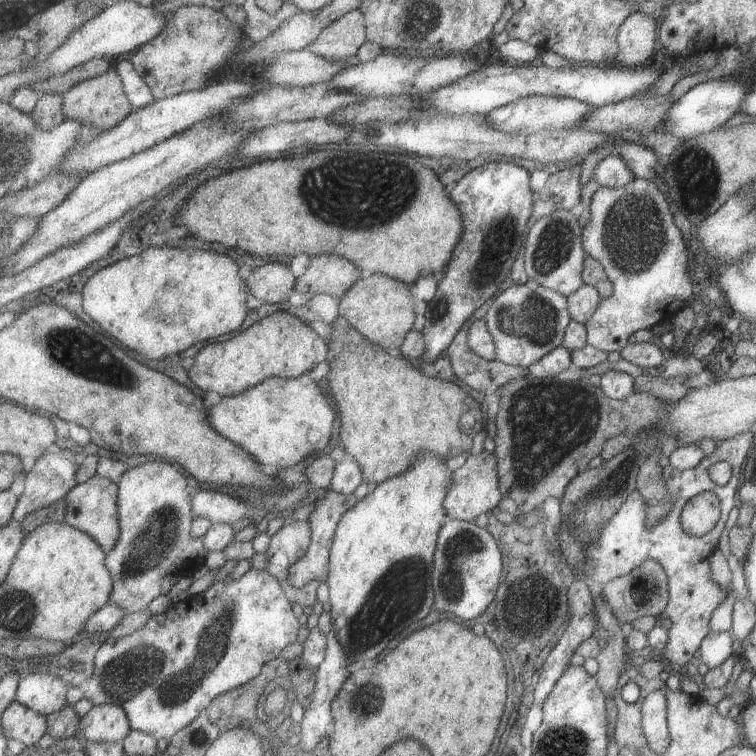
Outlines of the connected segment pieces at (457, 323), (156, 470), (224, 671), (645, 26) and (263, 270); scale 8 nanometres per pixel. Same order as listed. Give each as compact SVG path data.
M503 159L484 163L469 171L450 192L450 197L462 212L464 235L454 248L452 259L438 284L436 297L426 314L422 331L426 340L424 362L434 362L441 352L449 348L463 324L470 323L469 318L475 310L503 290L502 284L506 282L518 252L523 250L532 213L533 194L527 178L529 174L524 167Z
M149 461L131 467L121 479L119 495L120 537L113 550L106 556L107 568L114 577L114 591L110 602L119 605L127 614L147 610L159 595L166 595L181 578L190 577L206 566L207 555L211 552L204 543L204 537L194 537L192 526L194 513L193 491L187 478L175 468L171 461Z
M252 567L242 577L238 579L229 578L218 580L205 592L197 594L183 601L175 602L174 605L165 614L152 615L138 631L125 635L124 637L109 638L100 648L96 656L96 669L93 676L85 682L82 687L84 697L91 700L93 705L112 704L122 706L130 718L130 725L147 734L151 734L157 740L165 738L170 741L177 732L181 731L191 721L194 721L203 712L207 712L210 704L218 698L219 695L232 691L237 687L247 684L250 680L257 678L262 674L263 667L270 660L277 659L281 650L285 650L289 644L299 640L299 628L301 628L299 618L293 612L293 601L287 596L282 582L267 569L259 570Z
M641 11L631 13L618 28L618 51L615 63L623 67L639 67L651 61L651 52L658 47L655 42L657 24L652 16Z
M269 262L265 266L252 268L245 281L255 298L263 303L278 304L287 300L298 278L293 276L287 264Z

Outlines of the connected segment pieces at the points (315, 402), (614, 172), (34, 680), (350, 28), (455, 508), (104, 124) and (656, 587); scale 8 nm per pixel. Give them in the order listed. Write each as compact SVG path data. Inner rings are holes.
M308 373L294 379L271 377L235 396L223 397L217 406L208 410L208 420L218 433L249 451L259 463L276 466L279 470L289 468L311 455L317 457L331 440L338 413L331 410L321 388L326 390L324 382L315 382Z
M609 154L593 169L592 176L600 186L617 188L635 179L628 164L619 154Z
M33 672L25 674L20 680L16 700L27 705L29 708L35 709L37 712L43 713L46 716L63 710L67 703L67 690L69 686L66 680L59 678L51 673Z
M359 9L344 14L321 33L321 36L307 49L326 59L346 61L355 56L368 40L366 16Z
M483 450L476 455L471 455L463 464L454 471L454 486L447 495L446 512L451 518L462 521L473 521L483 512L494 514L498 504L504 499L500 488L498 469L498 456L495 452Z
M116 68L76 84L64 95L64 111L67 119L77 119L102 128L103 131L111 130L121 124L134 109L127 96L122 76Z
M649 559L626 575L603 583L600 595L618 623L631 623L641 616L659 616L668 599L668 580L660 564Z

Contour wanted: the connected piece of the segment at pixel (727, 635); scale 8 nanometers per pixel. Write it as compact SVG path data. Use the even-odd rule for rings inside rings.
M709 631L700 642L698 650L700 652L700 660L709 669L714 669L721 664L733 652L732 632Z

